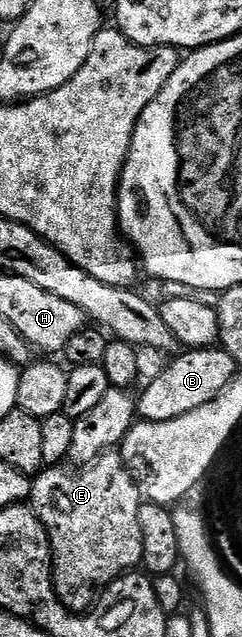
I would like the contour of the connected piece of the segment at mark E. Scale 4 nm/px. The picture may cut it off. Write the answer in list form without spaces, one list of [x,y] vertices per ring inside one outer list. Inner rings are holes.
[[[110,452],[108,454],[99,454],[97,459],[91,463],[82,465],[80,468],[46,468],[40,474],[33,478],[33,496],[31,505],[33,511],[45,526],[45,531],[49,537],[49,546],[53,550],[53,587],[57,590],[57,595],[61,603],[67,609],[74,612],[85,612],[98,601],[99,595],[104,591],[110,582],[121,577],[126,572],[133,572],[141,566],[141,557],[143,556],[143,532],[139,532],[139,508],[143,501],[137,482],[133,478],[128,466],[121,459],[120,453]]]

